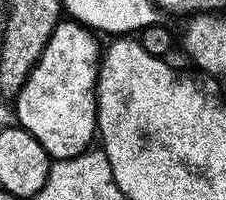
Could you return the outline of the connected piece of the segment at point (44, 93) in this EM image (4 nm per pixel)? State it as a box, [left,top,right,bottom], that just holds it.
[17,21,101,160]

